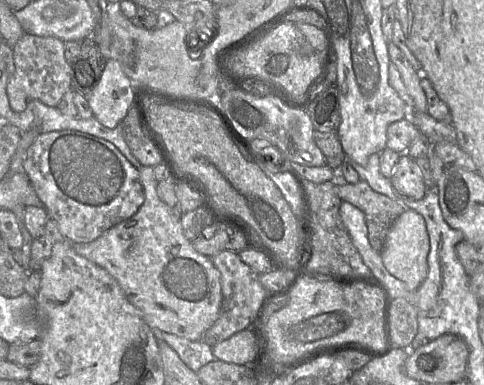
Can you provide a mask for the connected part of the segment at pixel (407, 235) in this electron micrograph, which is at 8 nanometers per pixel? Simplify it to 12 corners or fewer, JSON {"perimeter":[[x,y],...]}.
{"perimeter":[[412,209],[380,252],[388,272],[416,290],[428,276],[430,239]]}

